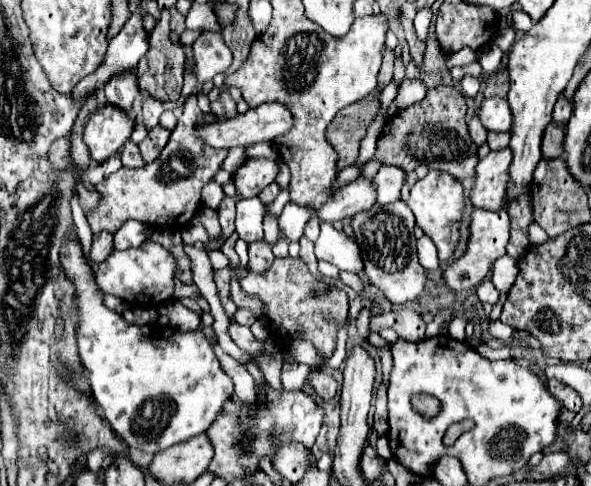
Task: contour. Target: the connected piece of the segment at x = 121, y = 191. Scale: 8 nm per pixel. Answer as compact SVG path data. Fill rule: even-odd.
M196 94L188 96L184 104L184 112L178 118L176 128L170 134L170 140L158 160L142 166L142 168L120 168L118 172L110 174L100 186L96 186L98 194L102 196L98 206L90 210L88 222L92 232L98 234L102 230L116 232L126 220L138 220L150 226L168 226L178 228L188 224L200 208L200 190L210 178L220 170L222 160L226 158L228 150L216 150L200 142L194 130L196 116L204 116L196 104Z

